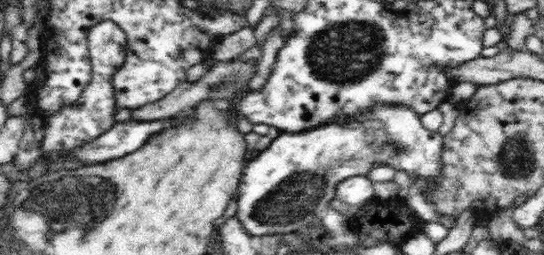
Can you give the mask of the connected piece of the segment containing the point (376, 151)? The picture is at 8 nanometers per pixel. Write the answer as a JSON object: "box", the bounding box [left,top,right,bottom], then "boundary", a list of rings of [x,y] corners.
{"box":[237,104,443,237],"boundary":[[[377,104],[367,114],[353,122],[329,122],[299,132],[281,132],[271,144],[254,159],[245,163],[243,178],[238,185],[237,217],[243,227],[257,237],[263,234],[283,234],[301,231],[319,218],[334,199],[336,187],[351,176],[366,176],[375,164],[404,170],[413,181],[433,180],[439,176],[439,156],[443,136],[425,130],[419,114],[401,104]]]}

